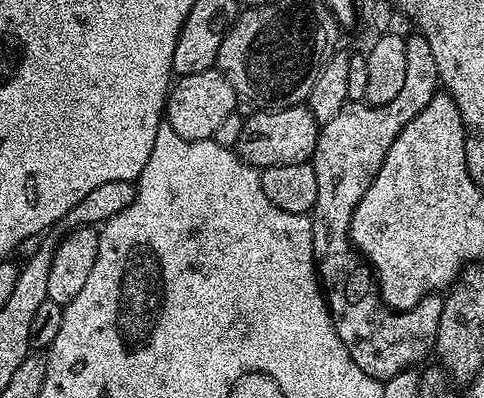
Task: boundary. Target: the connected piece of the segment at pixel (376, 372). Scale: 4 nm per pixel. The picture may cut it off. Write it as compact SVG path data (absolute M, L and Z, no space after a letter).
M418 32L408 33L406 35L407 43L405 44L405 84L401 88L401 93L394 100L389 100L389 104L384 106L369 106L366 104L348 104L341 108L341 112L337 112L337 116L333 116L333 120L322 123L319 128L319 139L317 140L317 148L311 157L311 167L313 172L317 172L317 204L315 209L311 211L309 217L311 227L313 228L313 252L315 253L315 264L319 281L322 285L324 295L327 300L327 308L331 311L331 319L337 328L337 336L341 336L341 344L345 344L345 348L349 348L349 356L353 356L353 364L357 364L357 368L361 372L365 372L367 377L376 380L386 380L397 376L402 370L409 370L418 367L418 362L428 353L429 355L435 348L435 337L437 336L437 324L441 324L441 316L438 311L442 306L442 299L437 296L428 296L420 298L418 302L412 305L409 310L393 310L386 302L383 301L378 289L377 282L370 273L367 274L347 274L347 250L349 251L349 212L357 208L357 204L361 200L361 196L365 196L365 192L369 188L369 184L373 184L373 180L377 176L377 172L381 168L383 158L387 154L387 148L393 144L396 136L405 128L405 124L409 124L409 120L413 120L413 116L417 116L421 112L421 108L425 108L425 104L429 104L429 100L433 100L433 96L440 89L439 73L437 72L437 64L433 61L433 51L429 49L429 40L425 40L425 36Z

